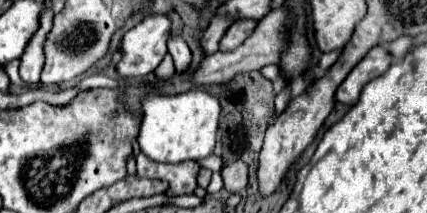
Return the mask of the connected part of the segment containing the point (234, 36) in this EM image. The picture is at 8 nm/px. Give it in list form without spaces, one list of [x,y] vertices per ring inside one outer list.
[[[252,19],[234,21],[220,41],[220,51],[234,51],[252,35],[254,29],[256,29],[256,21],[252,21]]]

